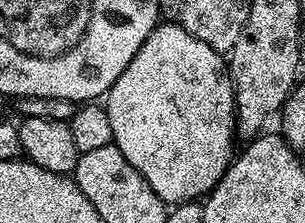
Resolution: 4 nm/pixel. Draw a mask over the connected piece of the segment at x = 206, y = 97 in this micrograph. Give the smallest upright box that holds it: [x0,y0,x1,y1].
[106,21,237,204]

